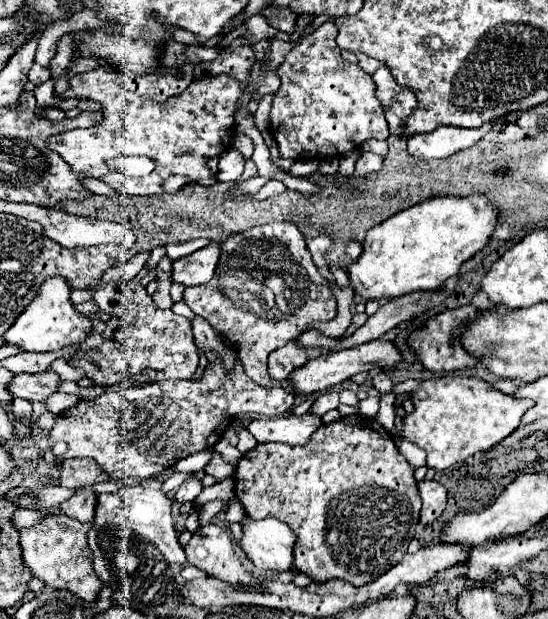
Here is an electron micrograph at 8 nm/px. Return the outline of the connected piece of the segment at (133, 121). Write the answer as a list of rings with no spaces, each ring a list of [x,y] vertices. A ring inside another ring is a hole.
[[[264,39],[254,43],[254,55],[256,61],[250,67],[250,77],[246,81],[238,81],[232,75],[206,75],[200,81],[190,83],[190,87],[180,93],[176,99],[166,99],[166,101],[154,101],[148,97],[138,97],[136,93],[126,91],[120,83],[118,83],[117,71],[110,65],[102,65],[94,71],[86,71],[86,73],[76,73],[70,77],[70,87],[62,93],[64,97],[88,97],[94,99],[98,103],[102,103],[104,107],[104,121],[94,127],[94,129],[72,129],[60,135],[50,137],[48,147],[52,151],[56,151],[72,169],[74,173],[84,173],[88,177],[96,177],[102,179],[104,183],[108,183],[110,187],[114,187],[118,193],[122,195],[164,195],[164,193],[176,193],[178,189],[182,189],[188,183],[198,183],[198,185],[214,185],[216,177],[210,173],[210,169],[206,167],[206,159],[210,157],[218,157],[220,153],[224,153],[224,149],[228,149],[232,145],[232,133],[234,133],[234,115],[238,111],[238,99],[242,97],[242,91],[254,83],[256,91],[252,93],[254,101],[260,101],[266,93],[276,93],[280,87],[280,77],[276,75],[274,69],[268,67],[270,63],[270,45],[272,39]],[[116,155],[148,155],[150,159],[154,159],[156,169],[152,171],[152,175],[148,177],[124,177],[124,175],[114,175],[108,173],[106,169],[106,161],[116,157]]]

